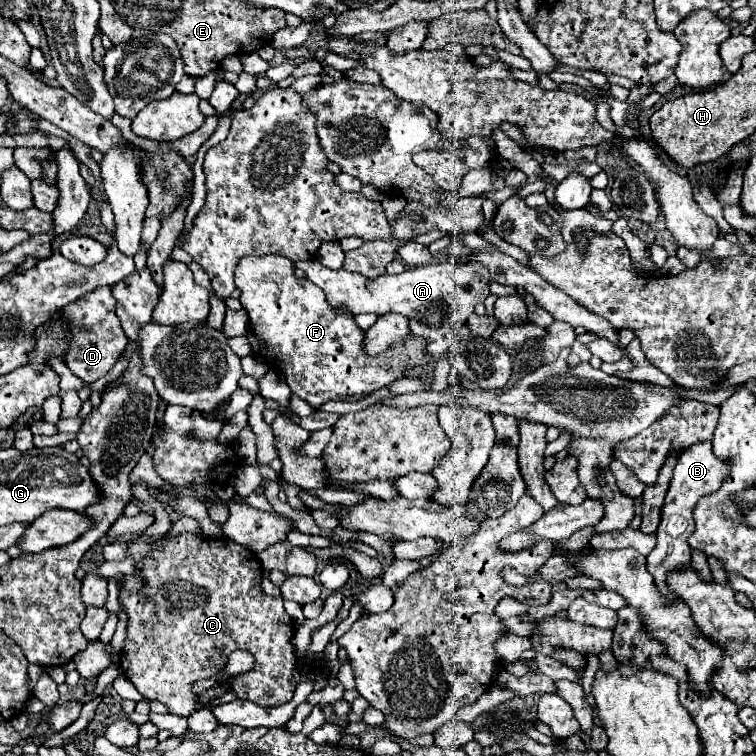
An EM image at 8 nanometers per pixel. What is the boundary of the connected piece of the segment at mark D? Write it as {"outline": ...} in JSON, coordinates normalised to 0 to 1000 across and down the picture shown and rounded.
{"outline":[[[136,378],[136,381],[128,381],[118,389],[112,389],[102,399],[86,405],[81,410],[81,418],[97,431],[115,434],[112,439],[102,439],[91,450],[91,468],[86,471],[89,487],[99,497],[104,497],[112,508],[120,508],[120,505],[136,500],[152,484],[152,479],[157,476],[157,471],[163,468],[163,463],[168,458],[165,439],[160,437],[157,421],[152,418],[152,394],[147,392],[147,381]]]}

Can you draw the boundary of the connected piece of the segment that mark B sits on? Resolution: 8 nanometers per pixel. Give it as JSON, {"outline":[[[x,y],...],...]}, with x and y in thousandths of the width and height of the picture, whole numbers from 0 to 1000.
{"outline":[[[922,585],[911,590],[911,595],[901,598],[896,616],[890,622],[890,632],[885,640],[885,651],[882,651],[877,675],[874,675],[874,693],[869,698],[869,722],[856,735],[856,751],[864,759],[869,775],[877,780],[877,786],[885,783],[880,772],[880,759],[885,754],[911,749],[914,743],[914,725],[909,720],[909,712],[919,701],[917,669],[922,667],[927,656],[948,651],[954,646],[954,638],[959,635],[959,627],[964,627],[964,616],[959,619],[959,611],[954,611],[954,606],[946,606],[940,595],[940,585]]]}

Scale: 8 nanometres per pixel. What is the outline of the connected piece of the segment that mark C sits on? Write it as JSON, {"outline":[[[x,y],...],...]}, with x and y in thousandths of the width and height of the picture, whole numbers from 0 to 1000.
{"outline":[[[237,706],[234,712],[229,712],[224,720],[218,720],[213,728],[202,728],[200,730],[200,722],[202,717],[189,717],[189,714],[173,714],[173,722],[171,722],[171,733],[184,738],[184,751],[187,751],[187,759],[192,762],[194,767],[194,786],[181,786],[181,783],[165,783],[157,788],[160,799],[165,802],[168,812],[171,812],[171,825],[168,825],[168,847],[165,847],[165,854],[163,854],[163,865],[160,865],[160,886],[163,892],[179,905],[179,910],[192,921],[192,923],[202,923],[202,926],[210,926],[216,929],[226,944],[231,947],[253,947],[258,942],[258,934],[261,934],[261,918],[255,915],[255,905],[261,899],[271,899],[271,897],[282,897],[287,892],[292,892],[298,886],[298,878],[300,878],[300,870],[308,860],[327,860],[335,865],[337,870],[337,884],[319,892],[316,897],[308,897],[308,907],[303,907],[303,913],[316,923],[316,926],[332,926],[343,934],[372,934],[377,929],[382,929],[388,921],[390,921],[390,905],[385,902],[388,892],[396,886],[396,868],[390,868],[390,857],[385,852],[385,844],[390,839],[390,820],[377,810],[374,804],[374,791],[372,788],[353,788],[345,778],[345,765],[348,765],[348,751],[345,751],[345,743],[343,738],[337,735],[337,730],[327,728],[324,722],[303,714],[303,712],[271,712],[271,709],[263,709],[263,706]]]}

